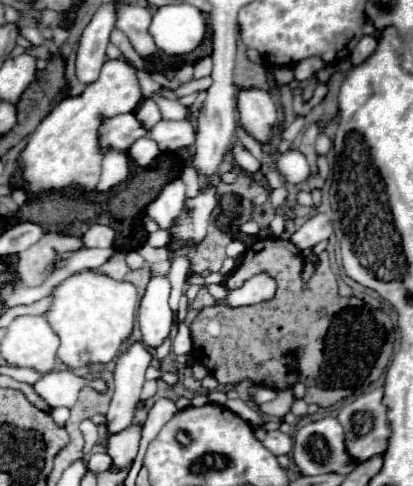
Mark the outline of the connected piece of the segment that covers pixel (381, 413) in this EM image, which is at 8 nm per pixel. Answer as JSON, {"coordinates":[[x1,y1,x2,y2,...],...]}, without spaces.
{"coordinates":[[375,389,373,393,365,393,357,397,353,403,345,405,337,419,345,429,345,445,349,455,353,455,359,463,371,459,373,455,381,455,387,449,387,439,389,439,389,419,387,419,387,407,381,403,383,401,383,389]]}

